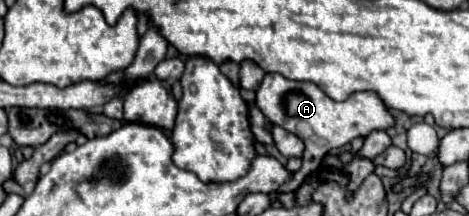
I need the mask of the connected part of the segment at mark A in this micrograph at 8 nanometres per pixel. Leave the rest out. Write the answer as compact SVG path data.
M268 73L256 91L256 105L266 115L266 119L282 129L298 135L304 141L304 155L302 155L302 169L294 173L294 179L288 185L282 185L280 191L294 191L298 189L304 179L320 167L320 159L356 137L368 137L372 131L388 131L396 125L396 119L384 105L384 101L374 91L360 91L348 97L346 101L330 99L316 83L310 81L290 81L284 79L280 73Z

